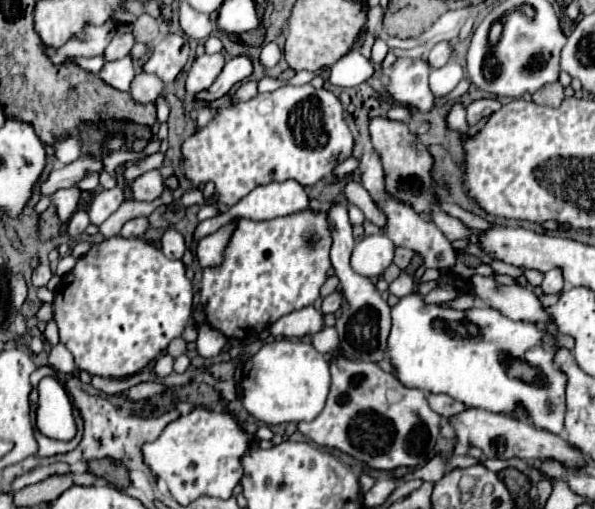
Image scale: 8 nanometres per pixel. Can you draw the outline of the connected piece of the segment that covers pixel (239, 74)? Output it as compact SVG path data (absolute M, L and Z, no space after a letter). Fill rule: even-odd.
M233 56L231 60L227 60L223 72L217 76L215 84L207 90L207 92L199 92L197 100L207 100L213 102L221 96L225 96L233 84L249 78L253 74L253 62L249 56Z

